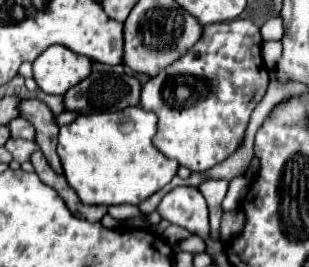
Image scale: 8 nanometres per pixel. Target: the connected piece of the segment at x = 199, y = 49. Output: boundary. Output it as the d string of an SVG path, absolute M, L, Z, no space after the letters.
M243 18L203 26L203 36L199 38L199 42L191 50L187 50L183 58L161 70L143 86L141 106L159 116L157 134L153 142L167 158L175 158L181 166L187 166L191 172L205 172L229 158L237 150L247 130L251 112L265 96L269 84L259 44L259 28Z

